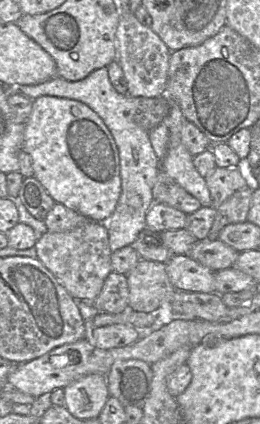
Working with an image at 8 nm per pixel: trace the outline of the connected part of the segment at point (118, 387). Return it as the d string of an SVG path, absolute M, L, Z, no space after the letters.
M139 359L115 361L105 374L110 396L115 397L124 406L137 406L142 408L147 399L152 378L151 365Z

